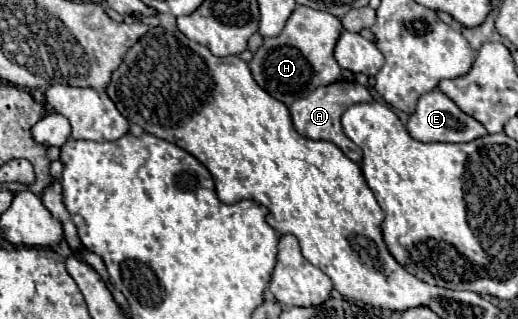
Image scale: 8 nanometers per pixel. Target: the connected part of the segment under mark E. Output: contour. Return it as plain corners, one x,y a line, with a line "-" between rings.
432,90
424,96
420,96
418,106
414,110
414,114
408,118
408,132
412,138
420,140
420,142
472,142
476,138
486,136
486,128
474,120
472,116
464,114
446,94
442,94
440,90

